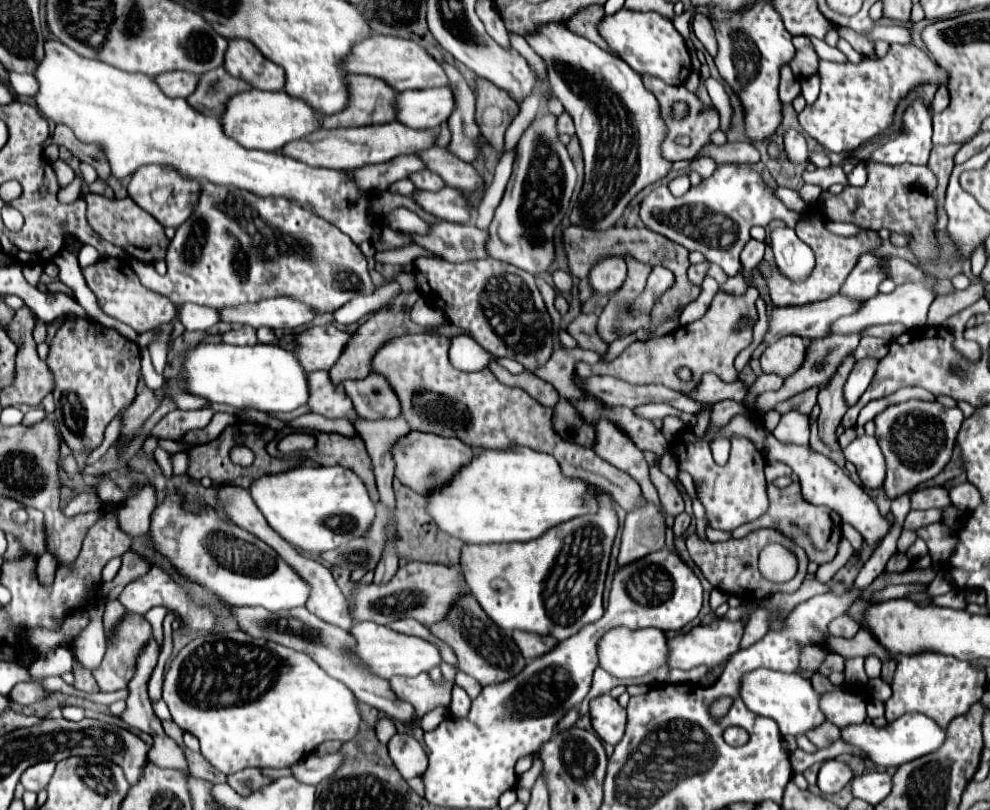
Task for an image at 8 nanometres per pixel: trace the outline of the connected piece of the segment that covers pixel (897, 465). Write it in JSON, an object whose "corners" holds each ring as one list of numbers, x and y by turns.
{"corners":[[905,401,887,407,875,417,875,437,885,455,887,477,883,489,889,499,895,499,917,485,933,479,949,463,955,437,961,429,963,413,959,407,939,407,937,401]]}

